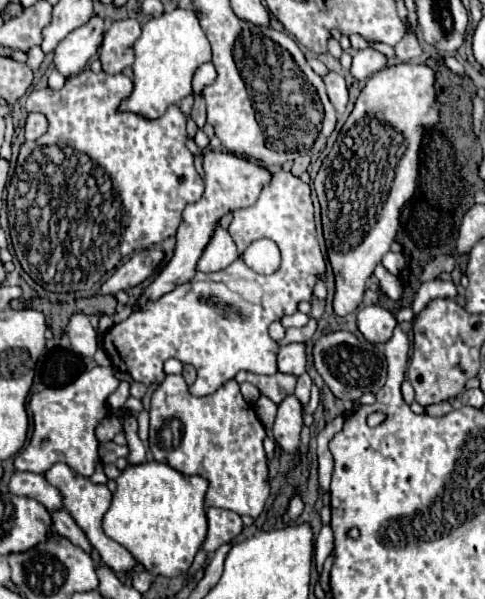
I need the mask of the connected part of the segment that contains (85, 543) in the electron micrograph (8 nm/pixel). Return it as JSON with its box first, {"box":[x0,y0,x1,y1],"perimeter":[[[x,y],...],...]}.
{"box":[52,511,92,551],"perimeter":[[[56,511],[56,513],[52,513],[52,521],[54,521],[54,531],[56,533],[60,533],[66,539],[70,539],[74,545],[82,547],[84,551],[92,551],[92,545],[90,545],[86,533],[82,533],[82,529],[78,529],[78,525],[70,517],[70,513]]]}

